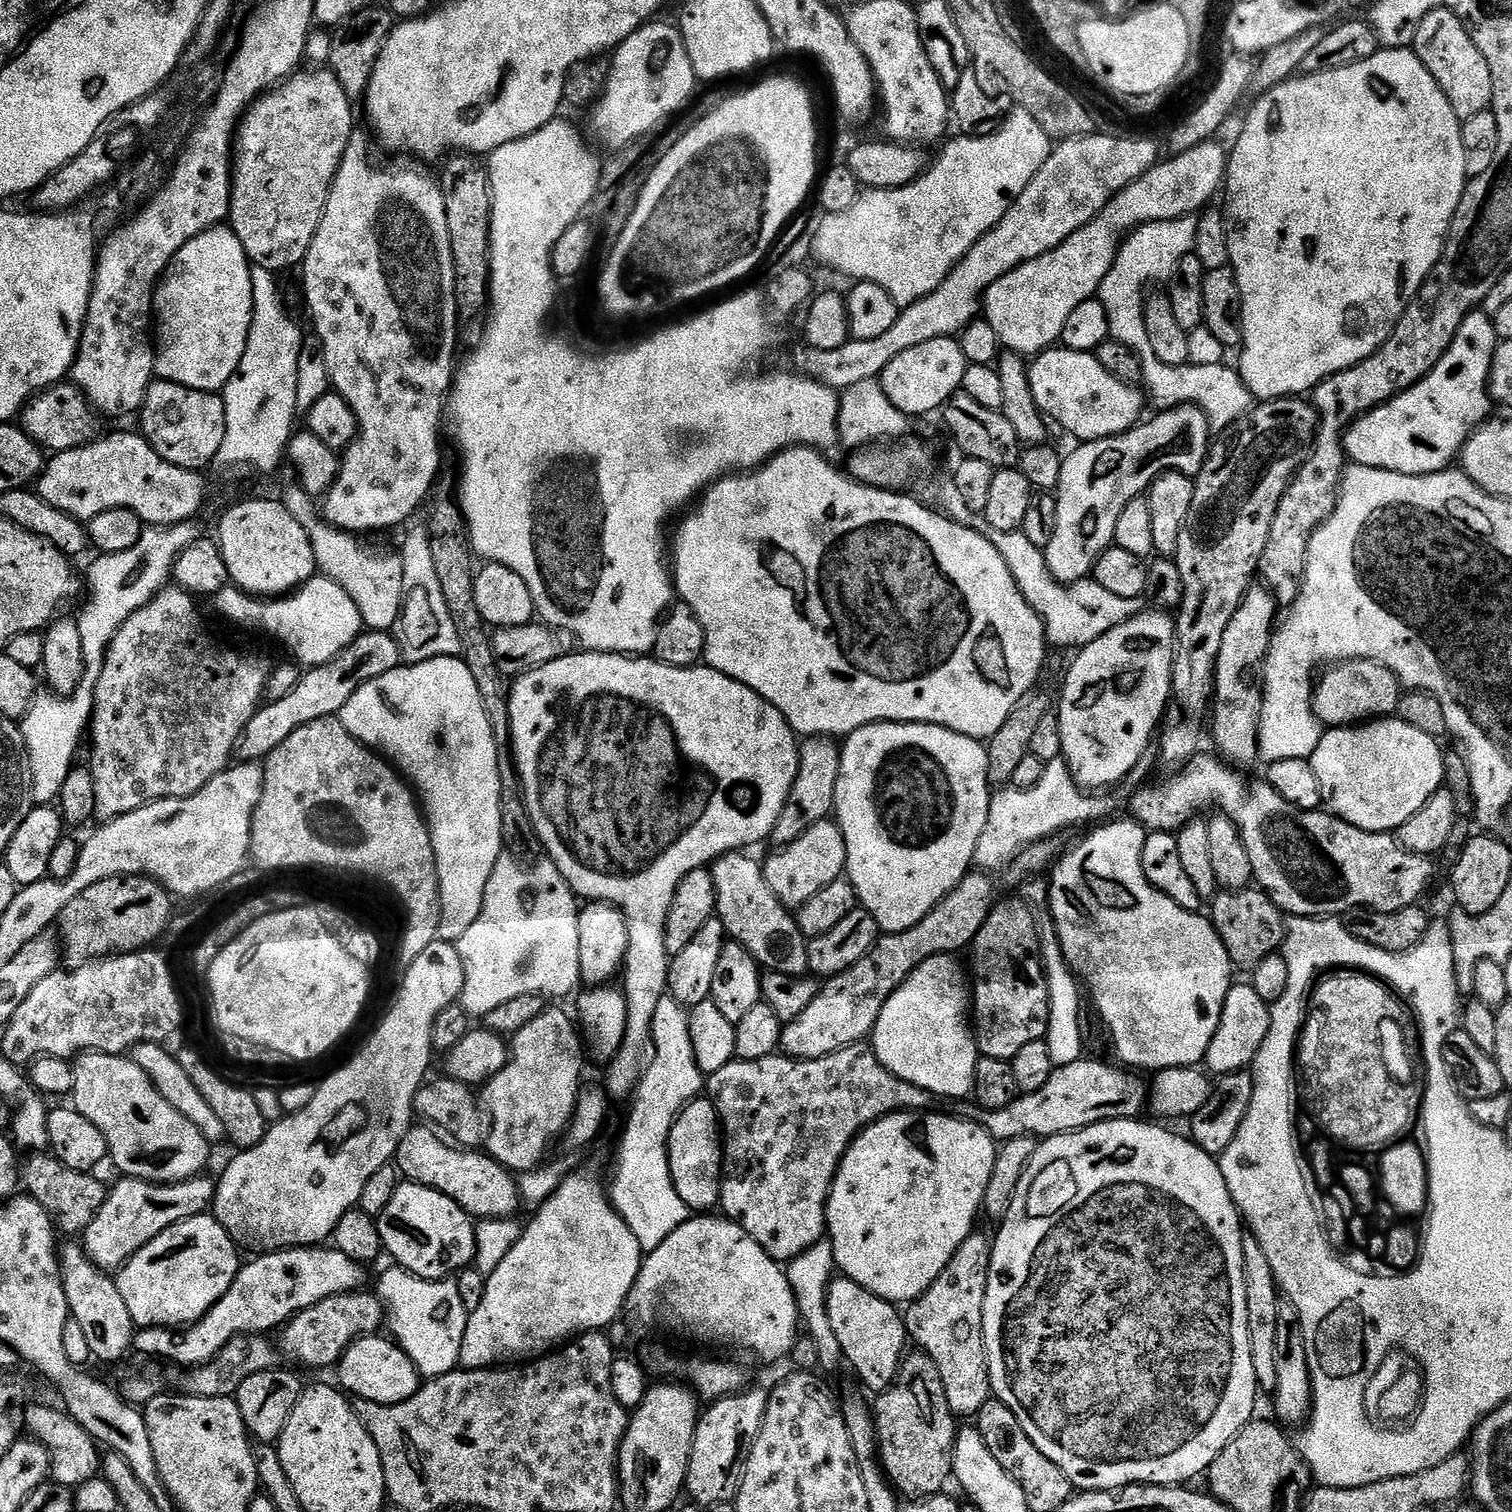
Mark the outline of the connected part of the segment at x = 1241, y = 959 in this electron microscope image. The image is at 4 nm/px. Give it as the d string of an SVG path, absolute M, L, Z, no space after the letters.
M1256 886L1240 889L1238 892L1217 891L1210 901L1210 919L1216 932L1226 946L1228 956L1237 969L1251 970L1270 958L1270 954L1280 952L1286 935L1286 916L1272 901L1267 892Z

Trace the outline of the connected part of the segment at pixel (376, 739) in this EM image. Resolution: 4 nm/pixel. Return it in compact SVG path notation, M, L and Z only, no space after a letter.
M447 656L434 658L421 664L409 664L390 670L390 674L382 674L382 678L374 678L366 682L357 692L352 693L350 702L340 711L339 720L344 723L346 730L354 734L363 744L383 754L398 769L401 776L410 781L422 811L428 822L428 833L434 846L436 855L436 869L440 883L440 935L439 939L455 942L478 922L478 914L482 914L482 902L486 894L486 882L490 882L490 874L498 862L504 848L504 835L502 834L502 810L500 809L500 758L501 749L496 746L496 739L490 730L490 718L486 718L486 710L482 710L482 698L478 694L478 682L474 682L474 674L470 674L468 665L460 656Z

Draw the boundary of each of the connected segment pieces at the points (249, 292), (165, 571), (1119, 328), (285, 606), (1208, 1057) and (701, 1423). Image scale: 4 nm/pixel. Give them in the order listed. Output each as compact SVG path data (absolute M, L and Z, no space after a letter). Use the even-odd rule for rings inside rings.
M217 226L198 234L198 238L186 242L186 246L174 254L154 297L155 375L159 379L190 390L223 393L242 362L250 338L250 322L254 314L252 269L242 242L238 242L228 226Z
M146 530L130 550L122 554L100 554L86 572L86 596L88 601L78 615L82 634L82 654L84 655L84 677L78 690L71 698L58 696L51 690L44 690L33 699L32 705L20 724L20 732L28 747L28 757L32 763L32 802L36 806L48 806L59 801L62 782L66 774L77 763L76 750L80 738L85 737L92 719L94 694L98 678L102 678L102 666L106 650L118 634L122 622L130 618L146 602L153 600L161 588L169 583L172 568L176 565L175 553L181 552L189 542L189 537L176 534L153 534ZM156 535L156 536L151 536Z
M1183 216L1166 222L1150 222L1128 233L1114 258L1114 266L1110 266L1110 274L1102 278L1098 299L1106 310L1109 337L1122 341L1136 353L1147 399L1151 403L1153 400L1160 410L1178 408L1181 404L1195 404L1204 411L1209 425L1213 424L1216 430L1223 430L1232 427L1254 404L1252 391L1244 385L1239 371L1235 367L1227 368L1228 364L1224 362L1214 366L1166 366L1154 358L1154 350L1150 350L1150 338L1146 338L1144 329L1144 287L1159 276L1172 276L1178 262L1184 256L1193 255L1198 224L1196 216Z
M321 574L283 598L268 598L263 602L229 586L216 595L214 604L230 623L240 628L261 628L266 635L273 636L293 656L289 657L305 669L330 662L339 652L346 650L350 642L359 638L365 627L350 594Z
M1233 983L1222 1006L1222 1018L1218 1022L1218 1030L1214 1030L1214 1038L1210 1038L1210 1046L1203 1058L1207 1071L1221 1077L1228 1076L1231 1072L1251 1069L1258 1050L1262 1050L1262 1042L1266 1042L1271 1013L1270 1005L1262 1002L1258 990L1254 990L1251 983Z
M751 1388L735 1392L732 1396L724 1396L721 1400L711 1401L701 1411L696 1422L688 1463L686 1492L708 1508L715 1504L731 1505L735 1501L744 1477L748 1455L762 1430L768 1392L765 1389Z

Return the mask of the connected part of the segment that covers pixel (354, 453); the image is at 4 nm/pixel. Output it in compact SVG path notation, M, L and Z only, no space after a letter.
M360 130L353 131L350 142L346 146L346 154L342 158L342 166L332 183L324 217L310 242L310 250L302 265L304 300L308 303L308 312L312 315L313 326L316 327L313 328L314 335L320 339L320 345L324 351L329 385L347 402L356 420L356 436L353 437L352 444L344 449L339 457L340 473L336 475L334 486L322 500L323 518L333 527L351 534L372 532L375 528L396 528L404 523L407 525L409 523L407 520L419 510L420 503L422 503L422 508L425 501L429 499L437 483L436 475L440 472L440 420L442 424L442 417L446 412L446 401L454 379L454 365L457 363L458 309L454 254L450 250L450 226L446 226L444 192L440 189L439 179L435 175L431 176L423 167L427 168L415 159L396 158L393 164L388 164L385 168L375 168L368 161L368 144L364 141L363 134Z

